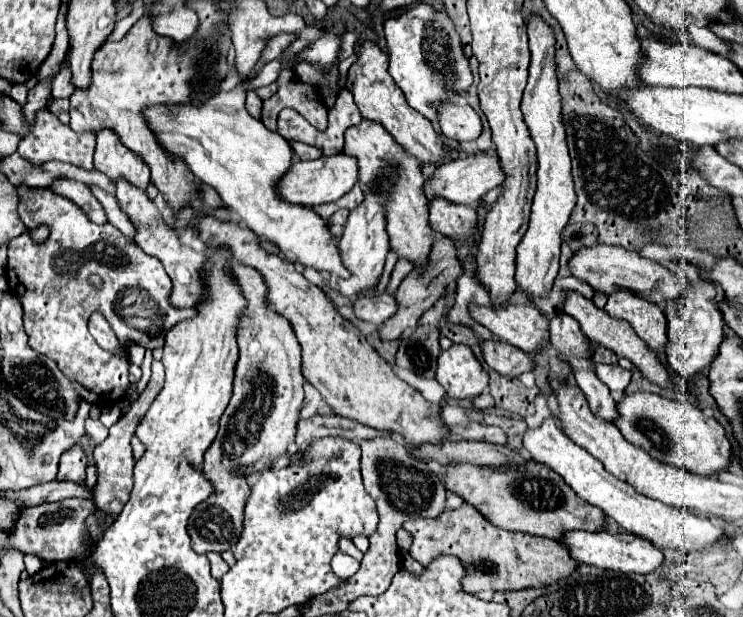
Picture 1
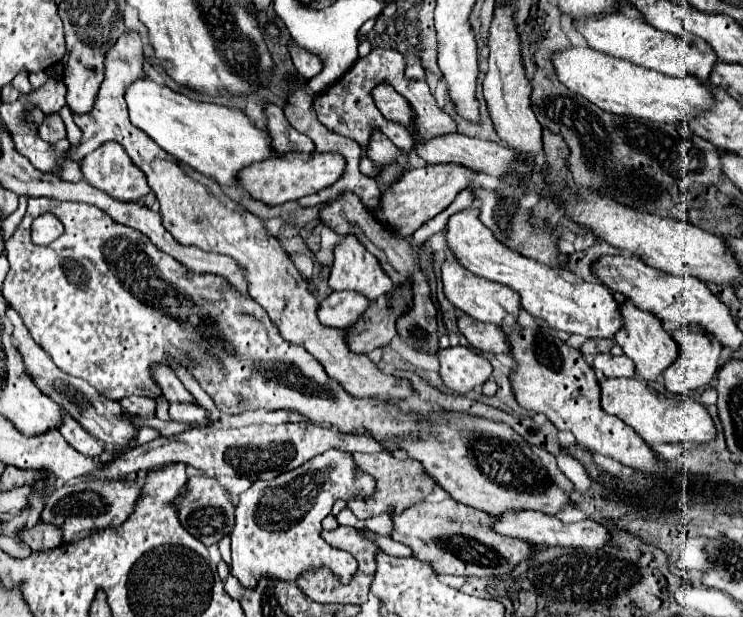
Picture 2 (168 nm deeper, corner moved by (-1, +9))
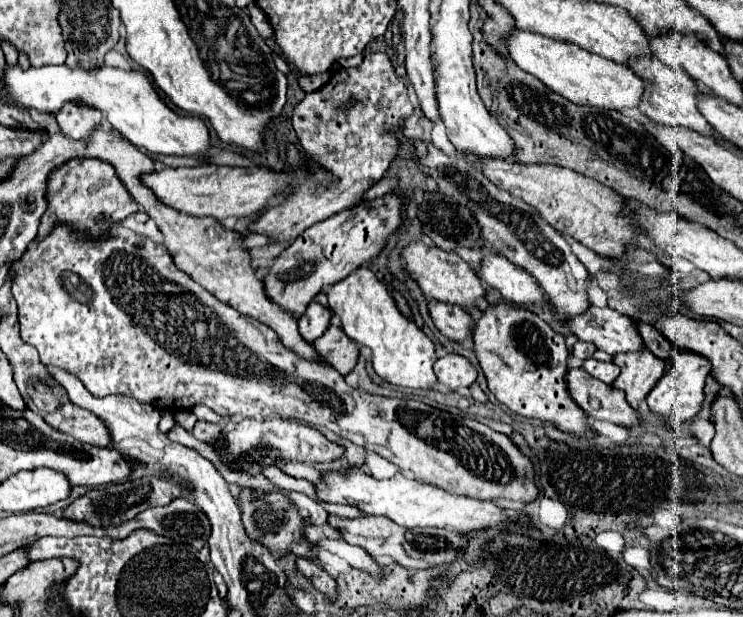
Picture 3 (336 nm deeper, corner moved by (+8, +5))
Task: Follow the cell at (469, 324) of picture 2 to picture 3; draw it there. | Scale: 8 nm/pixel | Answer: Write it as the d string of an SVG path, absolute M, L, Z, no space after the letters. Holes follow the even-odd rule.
M428 301L428 311L438 331L446 335L448 339L462 341L464 337L470 337L474 319L458 305L444 305L440 301Z

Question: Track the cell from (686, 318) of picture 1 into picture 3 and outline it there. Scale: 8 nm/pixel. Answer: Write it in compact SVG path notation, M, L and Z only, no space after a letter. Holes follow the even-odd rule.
M680 351L672 369L668 369L668 373L664 373L664 377L660 377L656 387L648 393L646 401L650 411L660 415L666 427L680 429L686 421L692 421L700 413L704 401L704 383L708 373L710 373L710 363L706 357L700 357L690 351Z

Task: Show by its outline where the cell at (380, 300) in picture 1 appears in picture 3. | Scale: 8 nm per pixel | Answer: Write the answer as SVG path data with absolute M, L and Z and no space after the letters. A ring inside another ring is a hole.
M312 301L306 309L306 315L298 319L298 329L304 341L312 343L330 327L330 311L324 309L320 303Z

